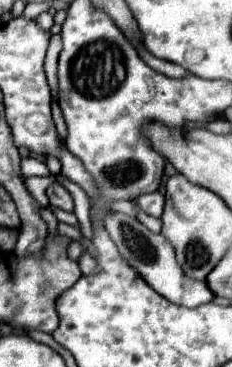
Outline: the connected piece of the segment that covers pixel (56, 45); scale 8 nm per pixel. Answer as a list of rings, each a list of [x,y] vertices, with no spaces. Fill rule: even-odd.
[[[54,34],[52,40],[50,40],[50,46],[48,46],[48,54],[46,54],[46,78],[48,78],[48,84],[50,84],[50,90],[52,90],[52,100],[58,102],[58,56],[60,56],[60,50],[62,50],[62,38],[60,34]]]

